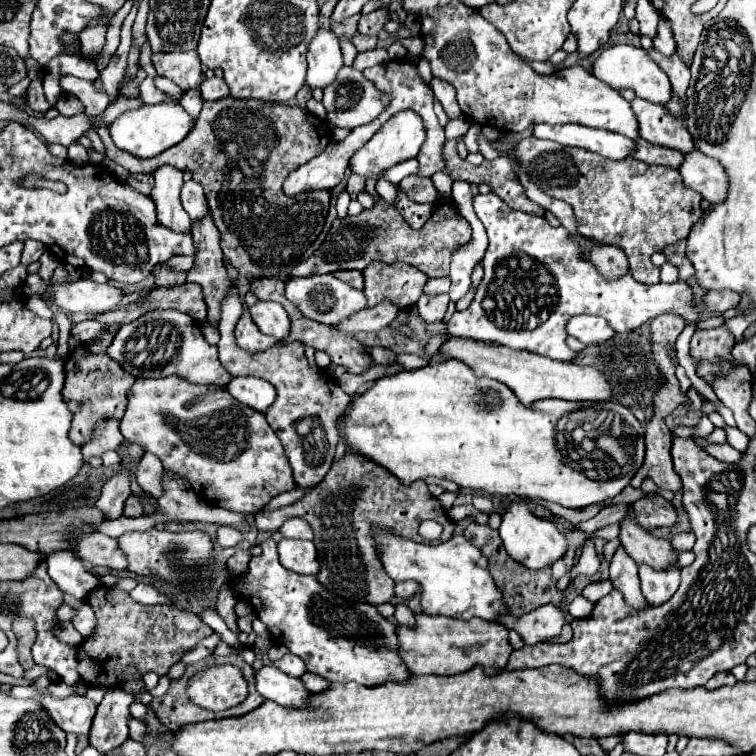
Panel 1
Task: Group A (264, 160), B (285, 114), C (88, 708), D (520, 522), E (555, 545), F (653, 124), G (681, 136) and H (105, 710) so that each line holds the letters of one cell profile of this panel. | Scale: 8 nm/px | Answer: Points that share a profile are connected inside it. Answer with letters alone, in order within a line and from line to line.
A B
C
D E
F G
H

